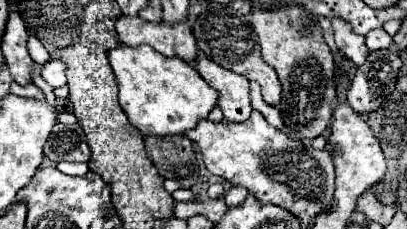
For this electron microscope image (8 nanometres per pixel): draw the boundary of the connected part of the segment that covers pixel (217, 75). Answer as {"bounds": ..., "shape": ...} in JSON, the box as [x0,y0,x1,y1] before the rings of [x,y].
{"bounds":[195,54,251,122],"shape":[[[199,54],[195,60],[197,72],[211,84],[217,92],[217,106],[223,110],[223,116],[229,122],[243,122],[251,114],[251,102],[249,102],[249,80],[241,74],[235,74],[231,70],[221,68],[205,54]]]}

